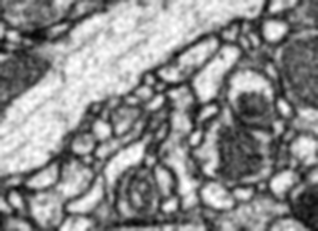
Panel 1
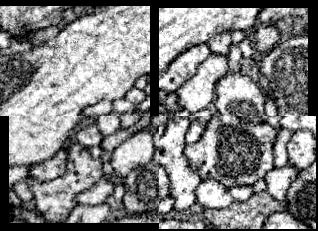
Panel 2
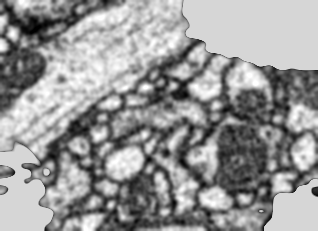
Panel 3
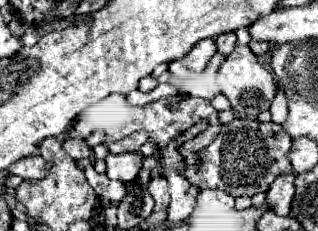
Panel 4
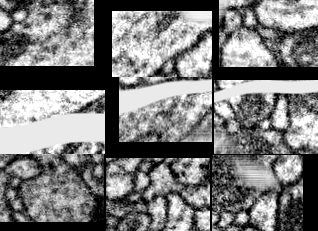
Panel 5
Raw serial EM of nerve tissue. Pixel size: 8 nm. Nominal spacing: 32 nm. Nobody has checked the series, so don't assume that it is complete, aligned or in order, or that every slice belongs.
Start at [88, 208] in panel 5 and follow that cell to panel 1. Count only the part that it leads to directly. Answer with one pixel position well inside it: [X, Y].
[47, 210]

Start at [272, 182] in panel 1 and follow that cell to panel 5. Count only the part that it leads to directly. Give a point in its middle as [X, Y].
[264, 215]

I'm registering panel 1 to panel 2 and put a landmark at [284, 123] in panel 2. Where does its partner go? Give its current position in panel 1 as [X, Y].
[287, 126]

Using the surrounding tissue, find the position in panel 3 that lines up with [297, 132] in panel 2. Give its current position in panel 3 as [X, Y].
[300, 135]

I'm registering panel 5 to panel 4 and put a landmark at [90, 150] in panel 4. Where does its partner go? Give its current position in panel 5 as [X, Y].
[88, 154]

